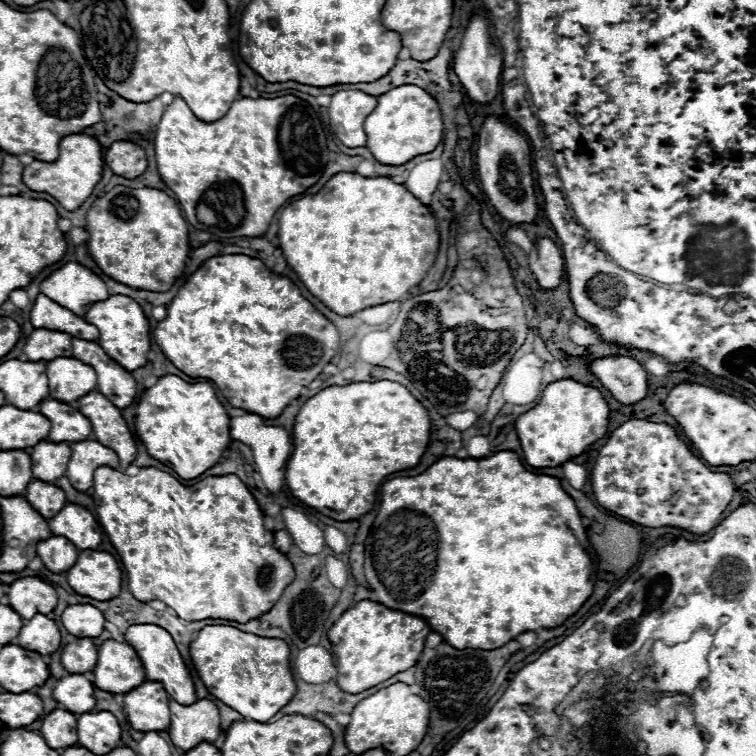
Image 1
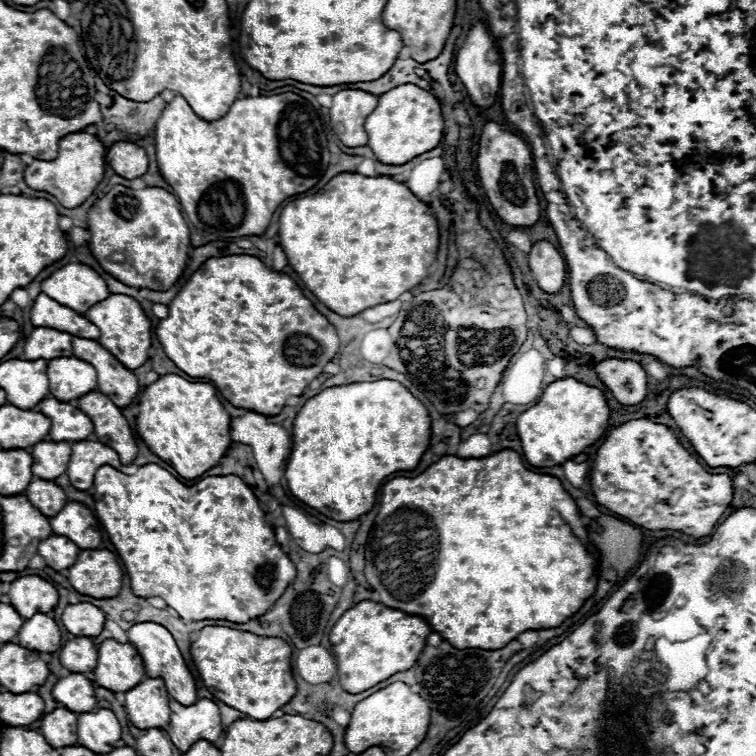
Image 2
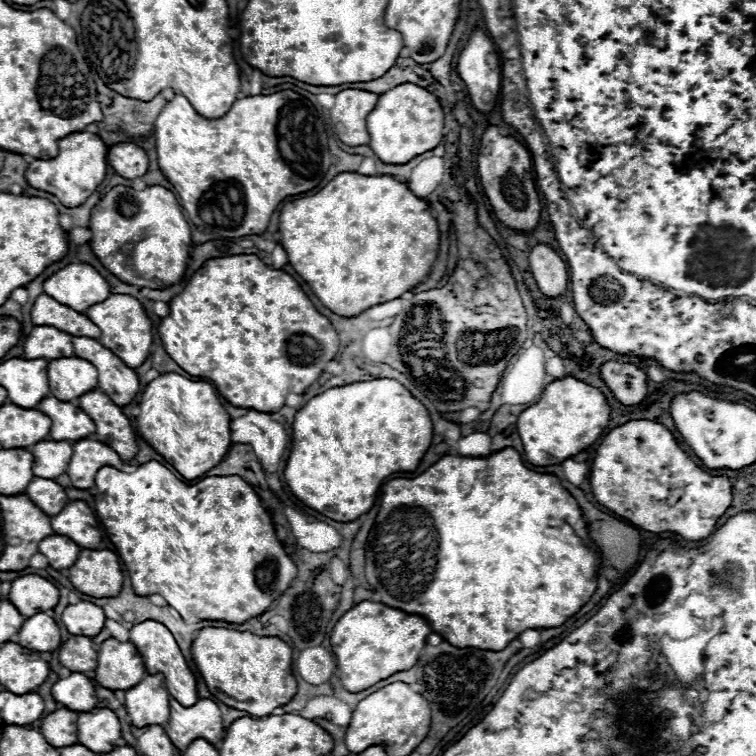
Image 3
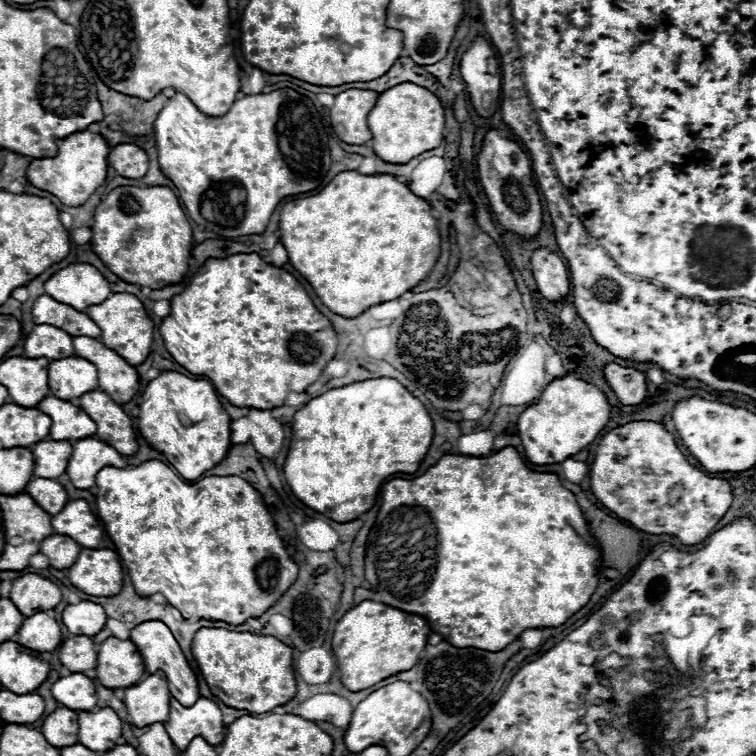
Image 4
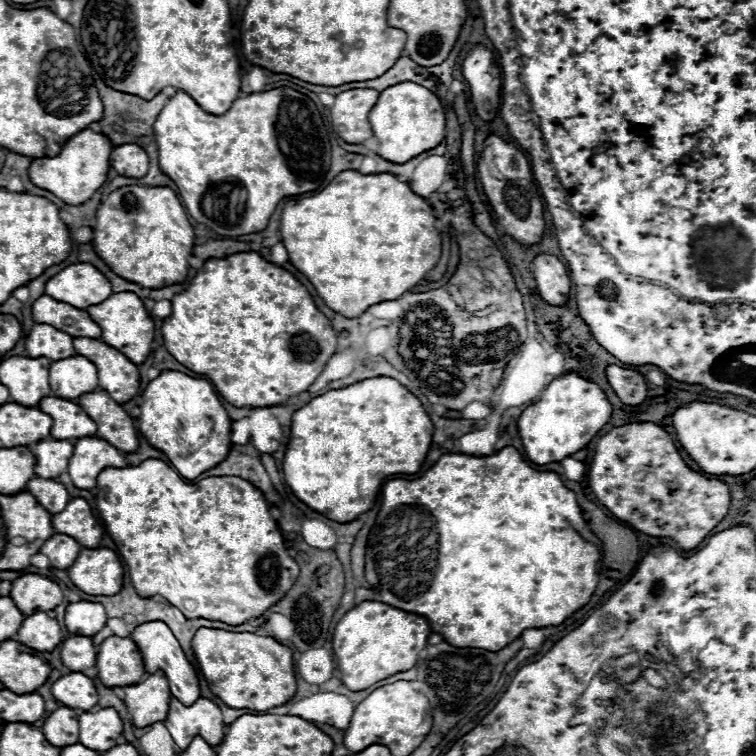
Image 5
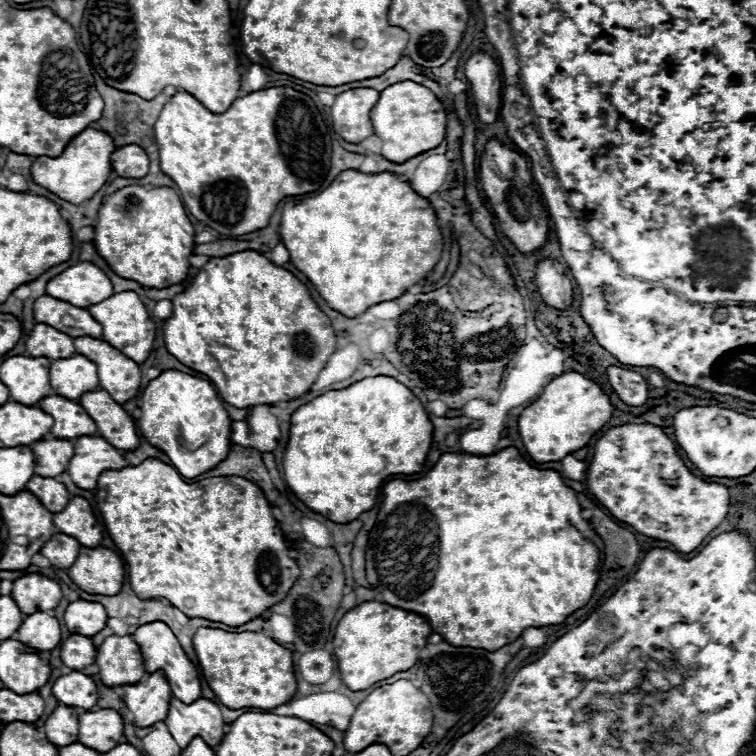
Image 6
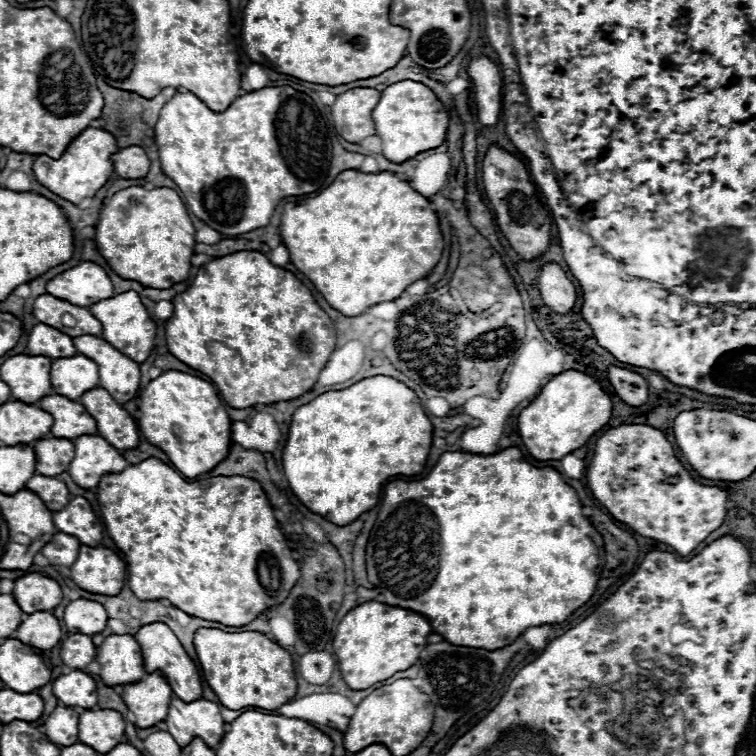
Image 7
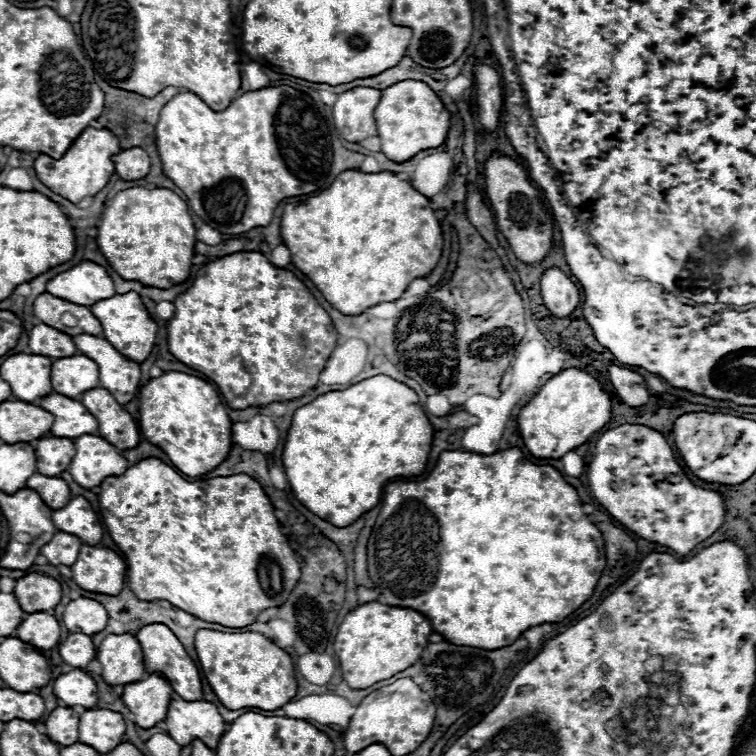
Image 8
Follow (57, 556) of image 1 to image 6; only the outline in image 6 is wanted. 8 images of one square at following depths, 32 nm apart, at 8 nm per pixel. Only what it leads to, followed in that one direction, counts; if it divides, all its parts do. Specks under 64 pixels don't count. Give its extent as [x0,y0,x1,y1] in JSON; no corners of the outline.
[40,532,80,568]

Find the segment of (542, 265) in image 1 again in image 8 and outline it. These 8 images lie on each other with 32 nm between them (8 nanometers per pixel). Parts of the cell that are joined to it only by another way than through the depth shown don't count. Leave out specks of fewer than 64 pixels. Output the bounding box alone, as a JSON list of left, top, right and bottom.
[540,268,580,318]

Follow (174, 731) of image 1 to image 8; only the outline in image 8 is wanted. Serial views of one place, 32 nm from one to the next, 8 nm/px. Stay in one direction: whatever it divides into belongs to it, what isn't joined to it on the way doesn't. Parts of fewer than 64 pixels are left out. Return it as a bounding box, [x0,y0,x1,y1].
[164,700,226,750]

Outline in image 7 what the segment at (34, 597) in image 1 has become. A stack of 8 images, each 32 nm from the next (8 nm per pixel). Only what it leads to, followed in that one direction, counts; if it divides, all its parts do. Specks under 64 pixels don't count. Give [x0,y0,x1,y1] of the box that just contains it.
[14,574,62,612]

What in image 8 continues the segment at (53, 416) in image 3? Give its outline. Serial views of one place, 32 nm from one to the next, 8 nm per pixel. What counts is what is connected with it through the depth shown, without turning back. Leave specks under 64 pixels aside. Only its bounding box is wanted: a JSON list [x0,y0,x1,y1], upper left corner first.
[34,392,98,438]

